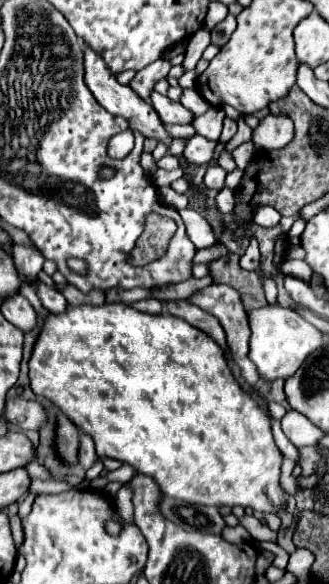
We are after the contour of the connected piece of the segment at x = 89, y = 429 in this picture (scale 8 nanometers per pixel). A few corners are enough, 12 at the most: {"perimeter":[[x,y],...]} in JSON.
{"perimeter":[[115,302],[49,314],[29,388],[165,496],[279,512],[223,350]]}

